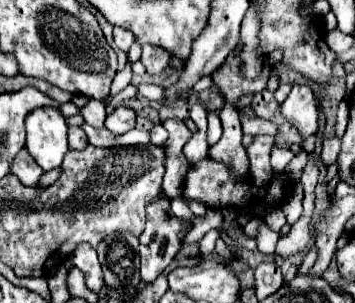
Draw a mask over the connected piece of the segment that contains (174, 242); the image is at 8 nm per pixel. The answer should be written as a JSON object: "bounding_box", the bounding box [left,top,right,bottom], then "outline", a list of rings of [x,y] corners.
{"bounding_box":[140,195,182,281],"outline":[[[160,195],[146,207],[146,229],[140,235],[140,277],[154,281],[174,259],[182,241],[182,221],[170,211],[170,199]]]}

